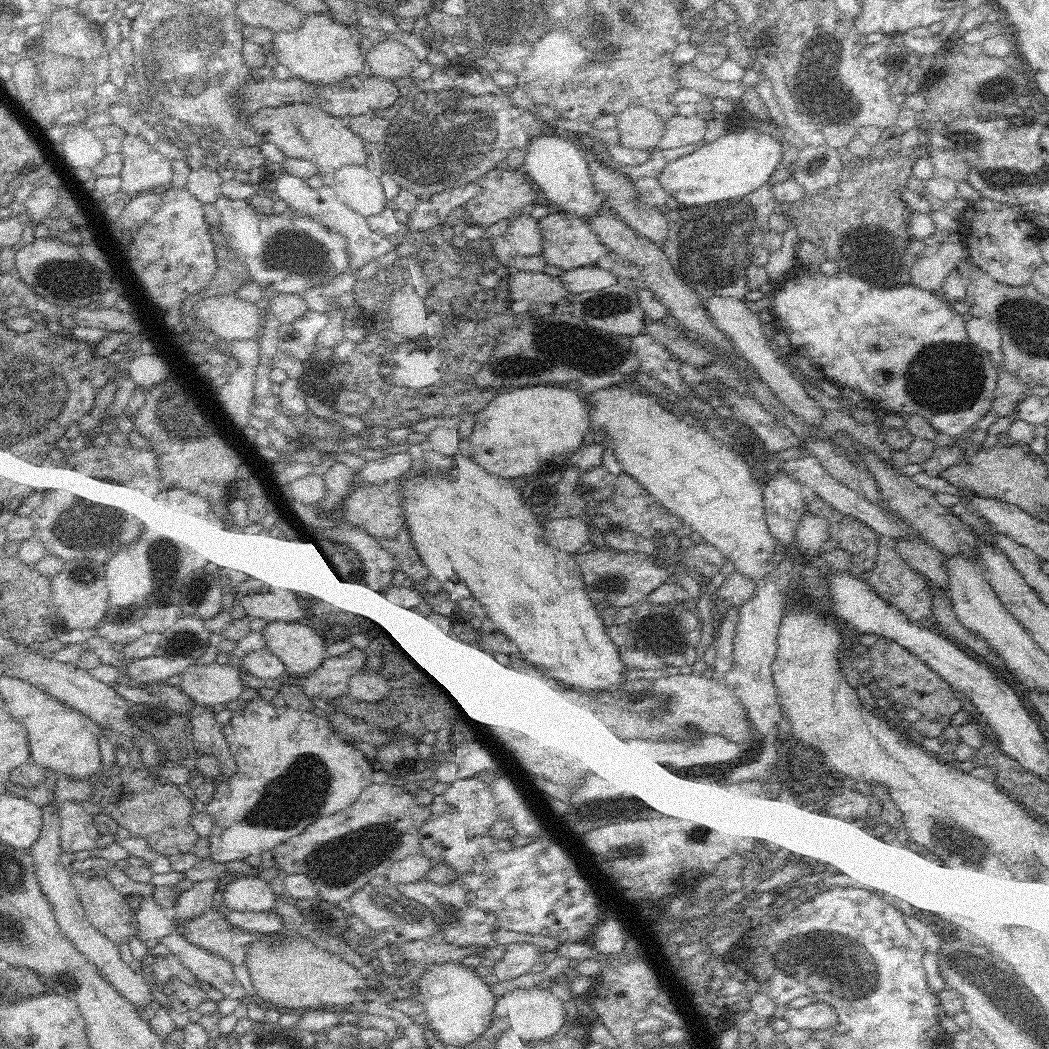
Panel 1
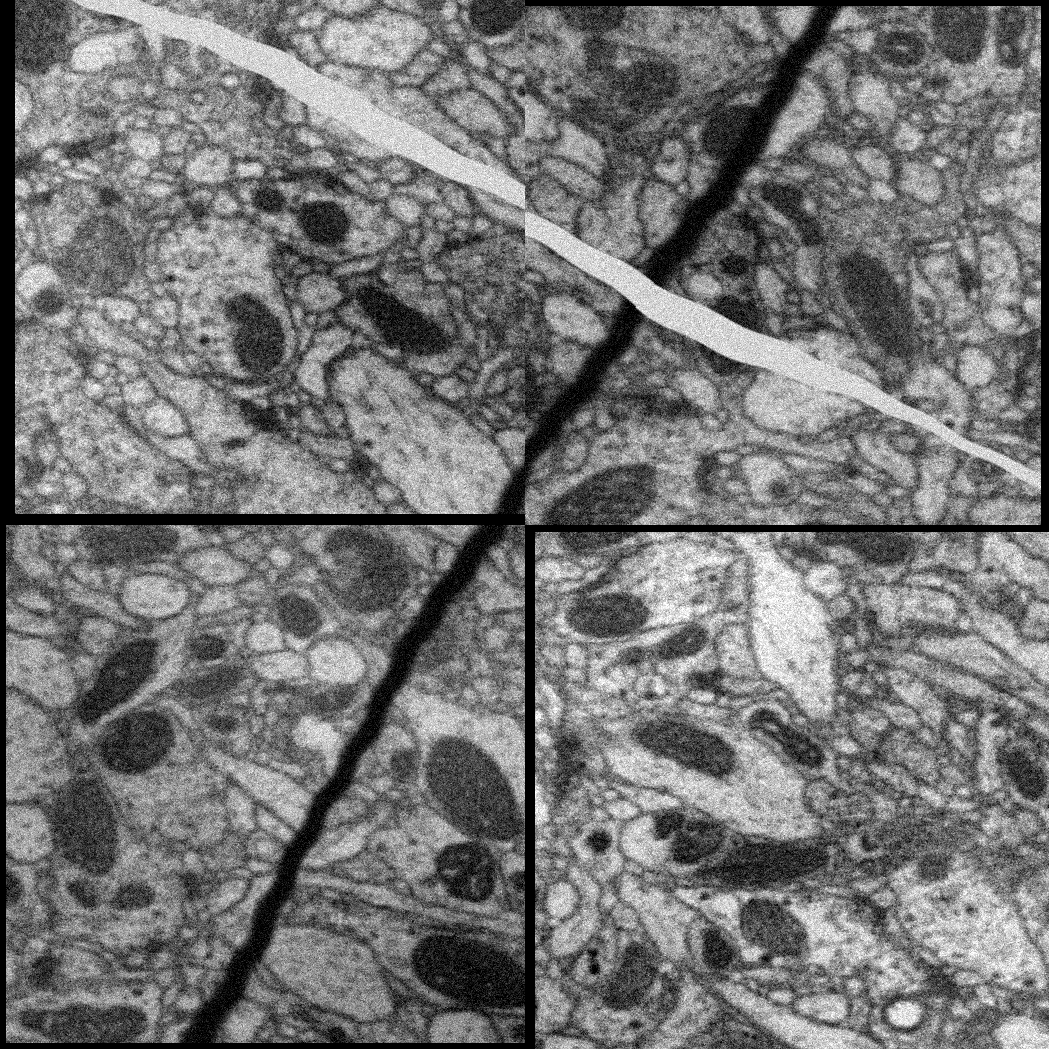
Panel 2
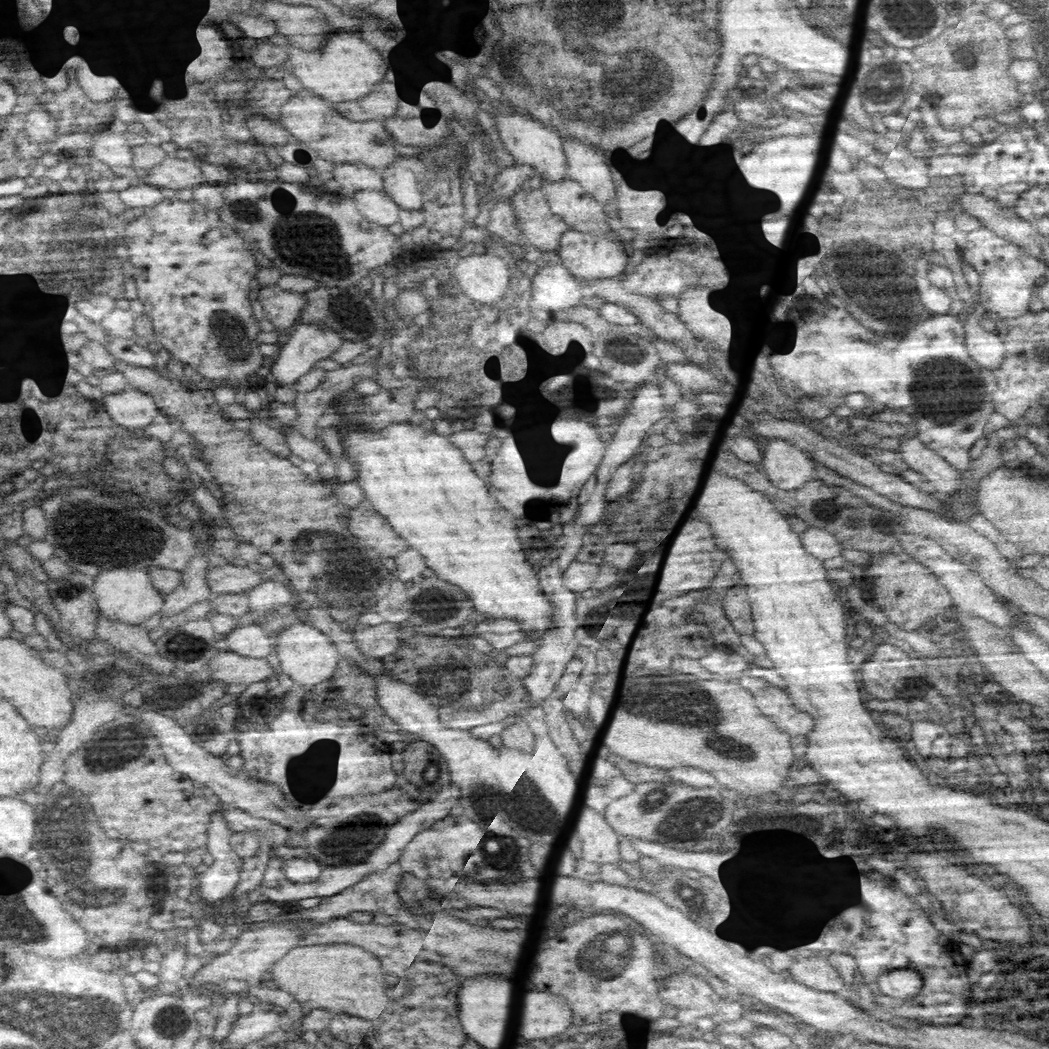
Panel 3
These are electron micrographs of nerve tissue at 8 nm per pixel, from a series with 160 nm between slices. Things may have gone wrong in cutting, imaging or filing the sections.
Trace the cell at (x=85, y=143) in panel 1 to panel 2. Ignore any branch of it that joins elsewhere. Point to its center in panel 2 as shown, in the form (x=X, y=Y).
(x=142, y=144)

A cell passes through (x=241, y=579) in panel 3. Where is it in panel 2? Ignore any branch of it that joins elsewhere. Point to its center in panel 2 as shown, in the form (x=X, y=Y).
(x=214, y=565)

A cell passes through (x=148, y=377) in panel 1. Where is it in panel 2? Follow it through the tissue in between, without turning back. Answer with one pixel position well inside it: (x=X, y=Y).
(x=162, y=417)

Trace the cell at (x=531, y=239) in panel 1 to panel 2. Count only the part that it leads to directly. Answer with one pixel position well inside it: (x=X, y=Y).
(x=568, y=318)

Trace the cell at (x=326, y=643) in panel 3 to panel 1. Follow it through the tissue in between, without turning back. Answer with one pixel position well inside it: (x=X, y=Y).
(x=301, y=650)

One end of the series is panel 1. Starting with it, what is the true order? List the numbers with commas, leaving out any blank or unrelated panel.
1, 3, 2

